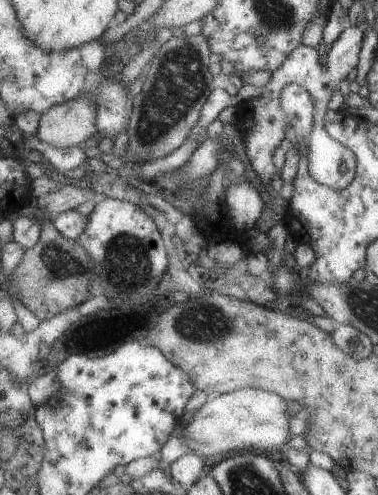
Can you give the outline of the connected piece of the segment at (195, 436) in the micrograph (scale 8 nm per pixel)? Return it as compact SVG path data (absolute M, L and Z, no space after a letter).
M245 388L228 394L220 394L215 399L208 399L193 417L193 421L185 422L182 420L185 429L185 441L195 449L195 454L206 457L213 455L223 455L229 451L241 451L249 447L259 448L259 451L273 451L278 448L284 449L287 443L293 439L291 433L291 421L294 416L289 413L290 401L276 393L257 388Z

